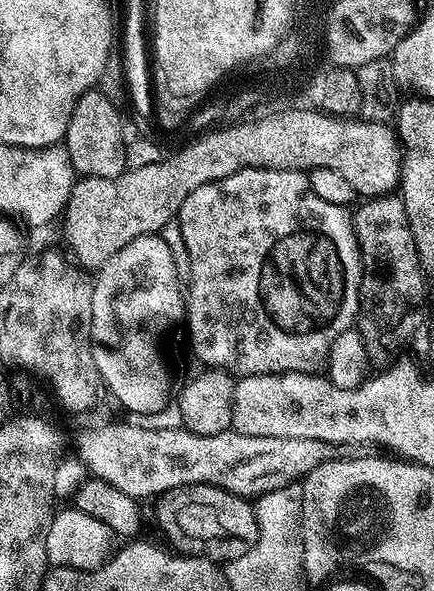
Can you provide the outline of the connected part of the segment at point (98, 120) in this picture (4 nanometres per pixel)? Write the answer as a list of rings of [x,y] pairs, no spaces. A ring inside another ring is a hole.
[[[100,90],[84,94],[73,106],[69,126],[65,137],[65,147],[71,165],[80,177],[113,178],[128,171],[126,164],[126,146],[123,138],[123,116],[119,108]]]

